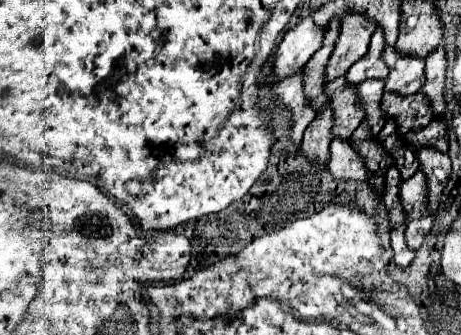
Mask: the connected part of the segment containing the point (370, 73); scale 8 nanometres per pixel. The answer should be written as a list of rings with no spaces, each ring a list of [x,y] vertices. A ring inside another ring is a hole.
[[[376,29],[374,37],[370,39],[368,53],[348,69],[348,73],[346,73],[348,85],[356,85],[356,83],[366,81],[366,79],[382,79],[382,77],[386,77],[388,67],[380,59],[382,53],[384,53],[384,37],[382,37],[382,31]]]

